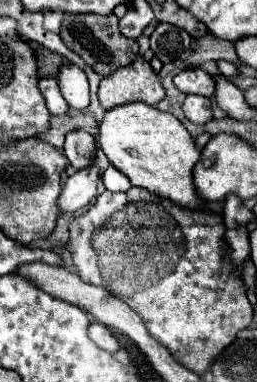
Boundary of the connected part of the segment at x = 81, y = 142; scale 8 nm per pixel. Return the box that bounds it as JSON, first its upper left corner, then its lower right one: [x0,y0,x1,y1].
[64,130,96,170]

